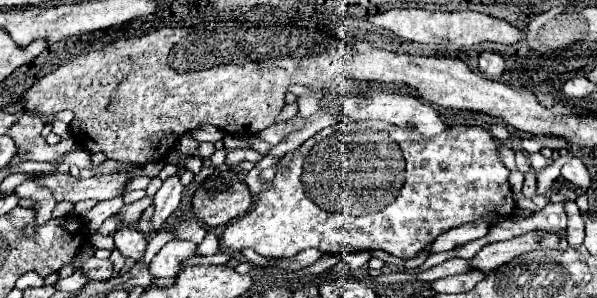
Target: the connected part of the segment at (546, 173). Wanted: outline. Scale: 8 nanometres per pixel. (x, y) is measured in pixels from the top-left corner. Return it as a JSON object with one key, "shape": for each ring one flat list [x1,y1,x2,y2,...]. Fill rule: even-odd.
{"shape":[[568,153,554,160,552,164,548,164,544,170,536,172,536,194,550,194,554,184,560,178,560,168,573,157,571,153]]}

